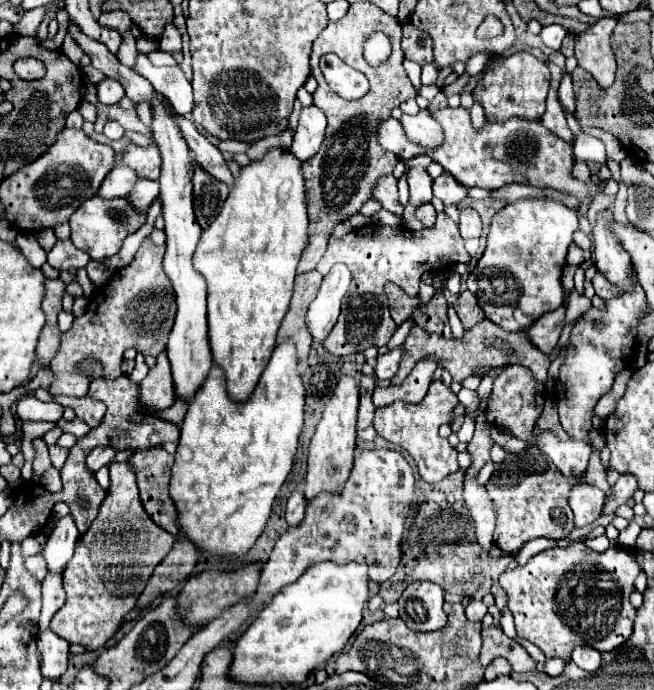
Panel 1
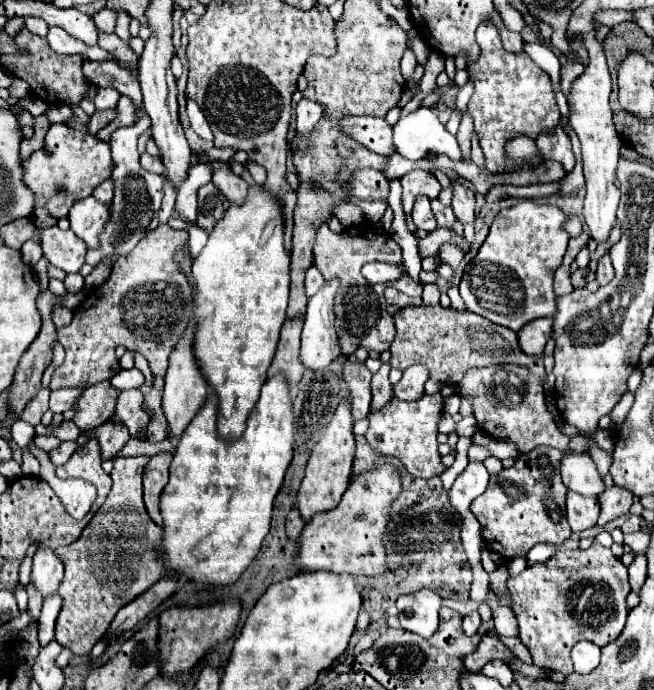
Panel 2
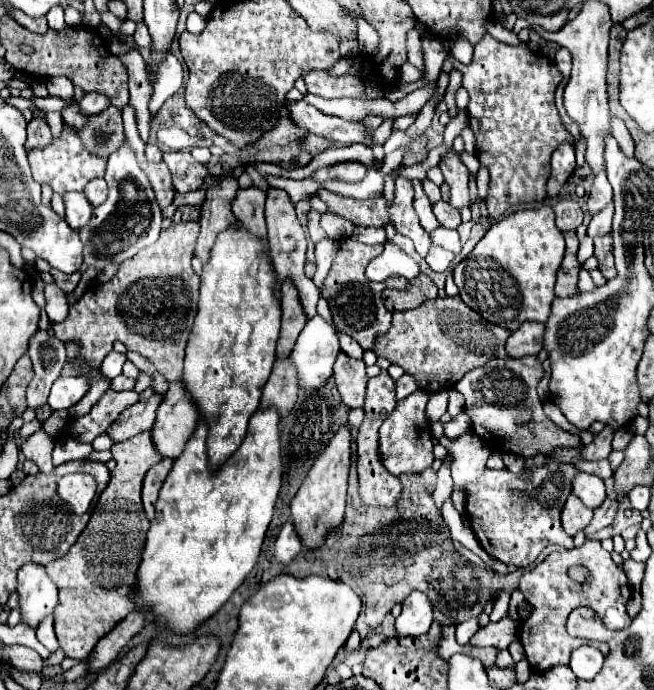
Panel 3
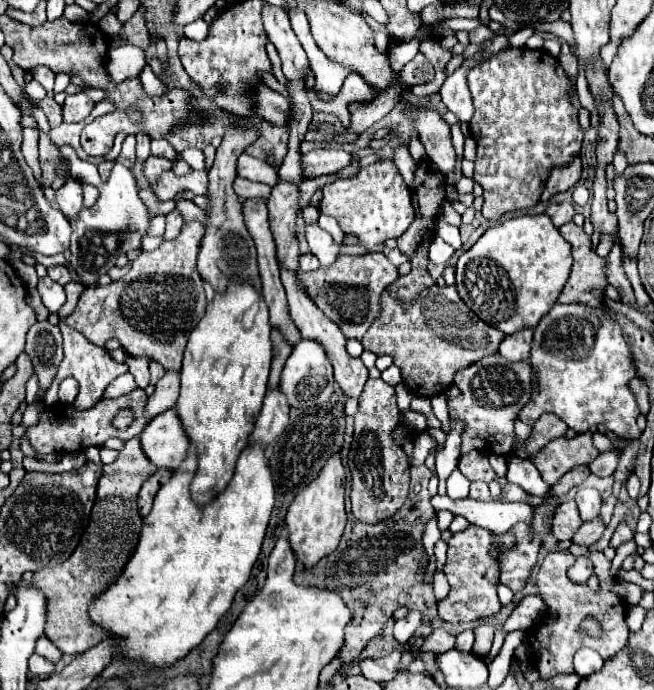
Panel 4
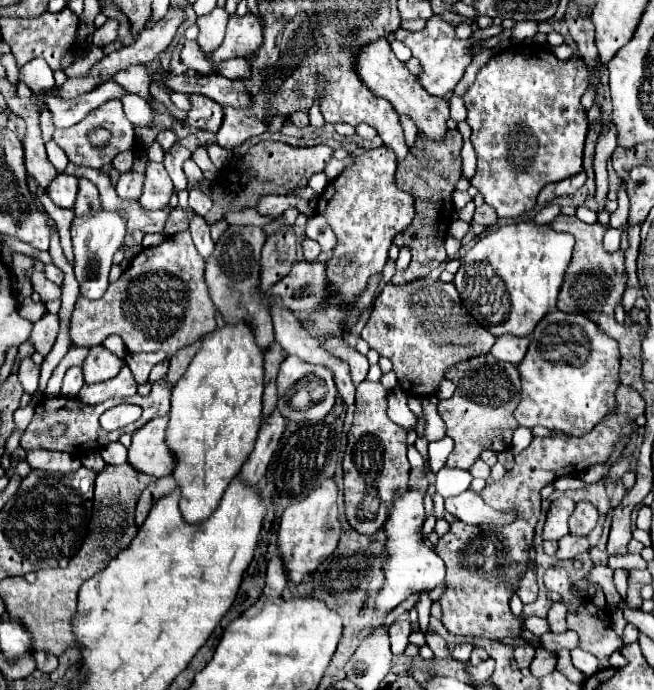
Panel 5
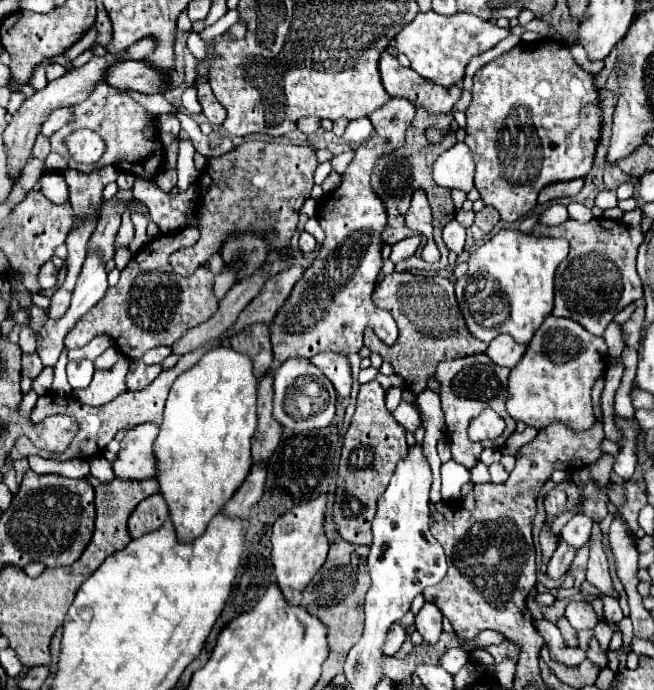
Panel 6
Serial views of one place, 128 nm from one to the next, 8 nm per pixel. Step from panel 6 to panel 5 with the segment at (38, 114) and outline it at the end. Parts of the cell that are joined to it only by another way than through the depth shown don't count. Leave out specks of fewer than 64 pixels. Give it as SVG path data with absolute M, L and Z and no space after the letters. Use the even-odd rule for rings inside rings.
M170 8L168 14L166 14L162 20L158 20L158 22L154 24L154 28L146 28L146 30L142 30L140 36L136 38L136 42L132 42L130 46L122 46L120 50L114 50L114 52L106 54L102 60L98 60L98 64L94 64L94 66L90 68L90 72L88 72L86 76L80 76L80 78L68 78L62 86L60 86L60 84L54 84L54 88L36 92L36 94L32 94L32 98L36 100L36 104L40 104L40 108L46 106L46 104L40 100L42 96L60 96L60 98L64 98L64 100L72 100L72 98L76 98L76 96L80 96L80 94L92 92L94 88L98 88L100 84L104 84L106 80L110 80L110 78L112 78L114 74L118 74L120 70L126 70L128 66L134 66L134 64L148 64L148 62L156 60L156 58L160 56L160 52L164 52L164 50L168 48L168 44L172 42L172 38L174 38L174 34L176 34L178 26L184 22L184 14L186 14L186 8L184 8L184 10Z

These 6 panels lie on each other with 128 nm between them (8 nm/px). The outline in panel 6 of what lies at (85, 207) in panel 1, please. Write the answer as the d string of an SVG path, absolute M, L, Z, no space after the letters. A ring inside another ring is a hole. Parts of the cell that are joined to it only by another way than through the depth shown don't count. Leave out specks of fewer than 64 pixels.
M44 172L40 176L40 192L54 204L68 202L68 186L60 172Z

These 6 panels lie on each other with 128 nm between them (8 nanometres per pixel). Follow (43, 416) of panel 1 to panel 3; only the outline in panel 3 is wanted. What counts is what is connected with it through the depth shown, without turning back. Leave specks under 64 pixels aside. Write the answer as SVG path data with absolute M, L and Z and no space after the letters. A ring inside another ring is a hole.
M112 350L106 358L104 358L104 362L102 362L102 372L110 378L116 378L118 374L122 374L122 364L126 362L126 354L118 354L116 350ZM60 376L60 380L56 380L56 384L52 386L48 404L52 406L52 410L68 410L86 392L88 392L88 382L84 378L74 378L74 376L66 378L66 376Z

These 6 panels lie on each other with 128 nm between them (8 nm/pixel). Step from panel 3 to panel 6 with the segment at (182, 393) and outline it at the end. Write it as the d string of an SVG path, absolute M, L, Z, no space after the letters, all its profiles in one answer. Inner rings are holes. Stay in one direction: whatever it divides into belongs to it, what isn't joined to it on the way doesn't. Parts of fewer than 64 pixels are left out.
M140 424L126 432L120 452L112 462L114 476L120 480L154 478L156 462L152 458L152 442L158 436L156 424Z

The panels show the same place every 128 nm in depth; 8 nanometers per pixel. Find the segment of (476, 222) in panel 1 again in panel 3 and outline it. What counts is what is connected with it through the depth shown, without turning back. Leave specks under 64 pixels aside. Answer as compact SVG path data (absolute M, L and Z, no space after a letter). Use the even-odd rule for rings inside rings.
M450 148L438 166L446 178L446 184L450 184L450 204L454 208L468 206L468 170L462 164L458 152Z

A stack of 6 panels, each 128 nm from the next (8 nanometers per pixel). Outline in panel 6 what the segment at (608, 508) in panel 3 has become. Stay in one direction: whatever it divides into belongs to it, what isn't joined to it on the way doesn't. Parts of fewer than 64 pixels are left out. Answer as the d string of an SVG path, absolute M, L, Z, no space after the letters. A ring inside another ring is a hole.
M560 542L560 546L556 548L556 552L548 564L548 572L546 572L548 578L562 578L568 572L574 556L576 556L576 550L572 550L572 546Z

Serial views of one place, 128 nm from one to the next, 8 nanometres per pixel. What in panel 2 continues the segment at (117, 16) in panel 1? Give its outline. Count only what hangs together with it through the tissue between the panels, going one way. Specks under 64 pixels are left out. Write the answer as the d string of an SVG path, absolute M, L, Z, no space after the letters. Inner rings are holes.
M102 8L100 12L96 12L92 16L92 20L94 20L94 24L100 32L110 34L110 32L114 32L114 26L116 26L116 12L108 10L108 8Z

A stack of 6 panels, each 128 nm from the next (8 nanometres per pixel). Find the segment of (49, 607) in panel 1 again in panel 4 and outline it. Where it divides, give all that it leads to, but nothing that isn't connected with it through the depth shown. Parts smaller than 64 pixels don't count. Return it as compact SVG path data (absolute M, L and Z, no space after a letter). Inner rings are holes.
M40 636L38 638L38 642L36 642L36 654L40 654L42 658L46 658L46 660L50 660L50 662L58 662L60 660L60 656L62 656L62 652L46 638L46 636Z

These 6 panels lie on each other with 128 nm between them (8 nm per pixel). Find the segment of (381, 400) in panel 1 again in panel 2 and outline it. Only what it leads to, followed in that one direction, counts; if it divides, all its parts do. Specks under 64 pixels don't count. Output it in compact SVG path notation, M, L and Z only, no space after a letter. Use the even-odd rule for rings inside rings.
M414 364L404 370L402 380L394 386L394 398L398 400L418 400L424 394L424 382L428 380L426 366Z

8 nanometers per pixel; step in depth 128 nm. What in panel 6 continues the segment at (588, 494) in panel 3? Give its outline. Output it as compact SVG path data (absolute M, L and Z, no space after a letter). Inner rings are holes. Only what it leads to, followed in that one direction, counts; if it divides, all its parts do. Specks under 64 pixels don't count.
M576 514L566 522L566 526L560 532L560 538L568 546L580 550L590 538L590 528L592 528L592 518L584 516L584 514Z

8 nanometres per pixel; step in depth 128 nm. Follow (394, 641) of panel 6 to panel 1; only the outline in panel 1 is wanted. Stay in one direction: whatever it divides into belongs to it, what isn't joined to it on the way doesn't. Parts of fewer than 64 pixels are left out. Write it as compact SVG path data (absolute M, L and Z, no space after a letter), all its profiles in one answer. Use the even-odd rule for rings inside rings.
M432 582L410 584L400 600L400 618L416 632L436 632L448 622L444 610L444 590Z

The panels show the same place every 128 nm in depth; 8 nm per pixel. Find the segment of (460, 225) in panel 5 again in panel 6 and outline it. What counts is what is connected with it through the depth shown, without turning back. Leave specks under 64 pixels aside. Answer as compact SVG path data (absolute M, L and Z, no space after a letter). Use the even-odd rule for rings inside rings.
M456 220L446 224L444 230L442 230L442 240L448 246L448 250L452 250L454 254L462 254L462 250L464 250L464 236L466 236L466 230Z

